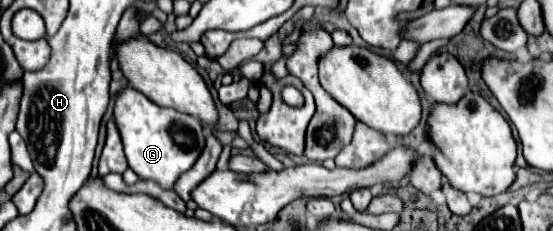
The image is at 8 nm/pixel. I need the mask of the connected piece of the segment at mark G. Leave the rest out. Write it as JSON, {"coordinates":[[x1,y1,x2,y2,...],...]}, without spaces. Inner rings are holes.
{"coordinates":[[132,87,118,91,114,103,114,121,120,131,130,169,140,179,152,179,164,189,172,189,176,179,196,163,204,149,204,129,196,117,176,109,158,107]]}

